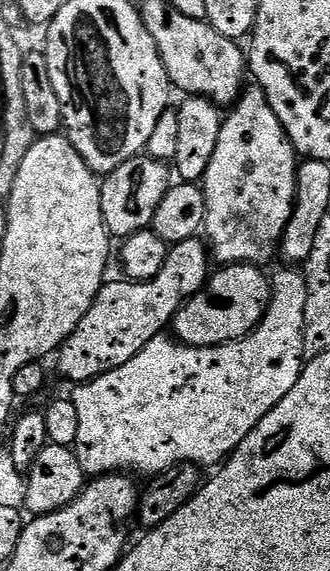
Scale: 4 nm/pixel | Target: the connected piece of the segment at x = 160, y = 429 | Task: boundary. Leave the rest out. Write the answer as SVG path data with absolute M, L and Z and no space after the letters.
M284 266L277 276L271 277L272 281L272 301L268 303L266 314L260 320L259 328L249 332L248 335L240 340L232 340L229 344L216 344L212 348L195 348L189 344L177 342L171 335L161 334L155 336L141 352L134 354L130 362L126 362L117 368L111 368L108 372L101 372L93 375L87 384L73 387L70 398L74 402L74 410L78 410L78 438L74 445L74 451L82 470L89 477L106 476L109 474L137 474L145 472L145 477L152 478L157 474L163 474L169 468L176 467L177 464L194 464L205 466L204 464L223 465L224 461L235 452L238 445L294 390L294 382L298 382L300 372L306 363L303 354L304 323L306 322L306 298L307 298L307 278L303 271L297 270L292 266Z

